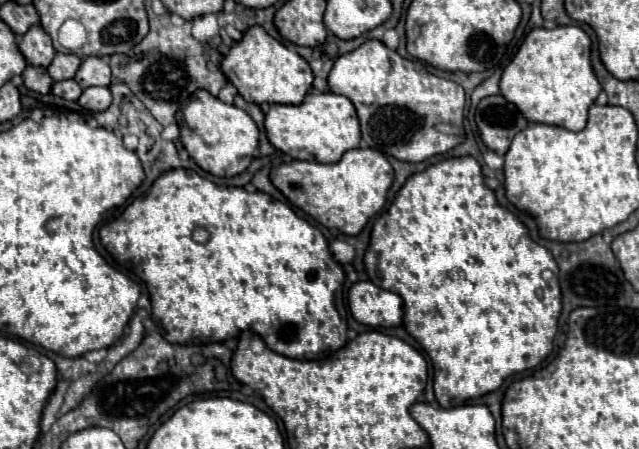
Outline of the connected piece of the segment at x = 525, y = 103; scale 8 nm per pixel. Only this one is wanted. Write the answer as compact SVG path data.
M556 26L554 30L548 28L534 28L512 62L504 68L502 80L500 80L500 92L508 102L512 102L526 118L528 122L540 122L540 124L554 124L562 126L566 130L582 130L588 120L588 108L596 102L598 94L602 92L602 86L596 78L592 60L590 60L592 40L580 26Z

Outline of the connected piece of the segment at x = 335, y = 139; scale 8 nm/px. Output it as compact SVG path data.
M308 92L304 102L298 106L272 104L264 126L270 144L296 160L338 162L346 150L360 144L360 122L352 102L332 92Z

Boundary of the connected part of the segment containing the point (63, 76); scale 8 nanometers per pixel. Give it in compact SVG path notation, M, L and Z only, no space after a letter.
M58 52L52 60L52 64L48 66L48 74L54 78L54 80L68 80L68 78L74 78L74 74L78 72L82 64L82 58L72 54L72 52Z

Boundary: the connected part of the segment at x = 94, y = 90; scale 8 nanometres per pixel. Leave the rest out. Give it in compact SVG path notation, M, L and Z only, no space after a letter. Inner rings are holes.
M92 86L92 88L86 88L78 100L78 104L86 110L92 110L92 112L102 112L110 106L112 102L112 92L104 86Z

